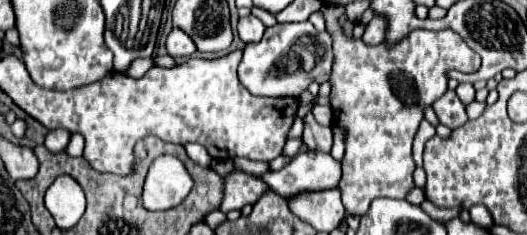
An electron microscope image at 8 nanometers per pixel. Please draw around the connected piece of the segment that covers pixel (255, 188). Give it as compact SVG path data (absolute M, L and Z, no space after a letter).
M234 171L226 177L226 189L224 189L224 201L220 211L228 213L232 209L242 209L244 205L254 205L260 195L266 191L266 183L262 183L254 175L246 175L242 171Z

